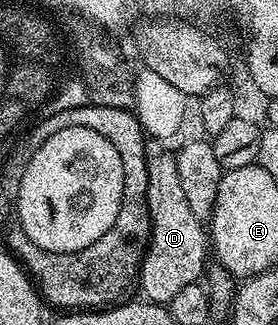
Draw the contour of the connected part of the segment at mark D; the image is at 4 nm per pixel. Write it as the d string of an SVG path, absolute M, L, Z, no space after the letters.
M173 153L158 154L149 159L149 167L150 245L142 261L140 290L142 286L146 293L143 295L149 301L168 304L182 288L197 283L203 277L208 266L208 234L203 219L196 217L184 196L177 157Z

